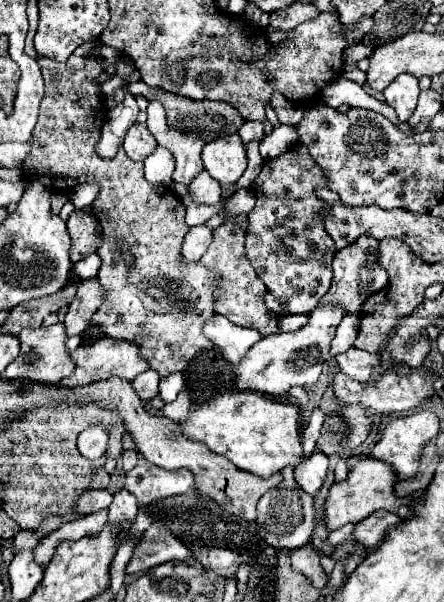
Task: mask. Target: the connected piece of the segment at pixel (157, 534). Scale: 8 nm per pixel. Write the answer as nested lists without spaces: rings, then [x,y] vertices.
[[[155,522],[143,532],[141,542],[131,556],[131,562],[127,564],[127,574],[143,572],[171,560],[189,562],[191,558],[193,552],[181,540],[177,540],[177,536],[173,536],[165,524]]]

